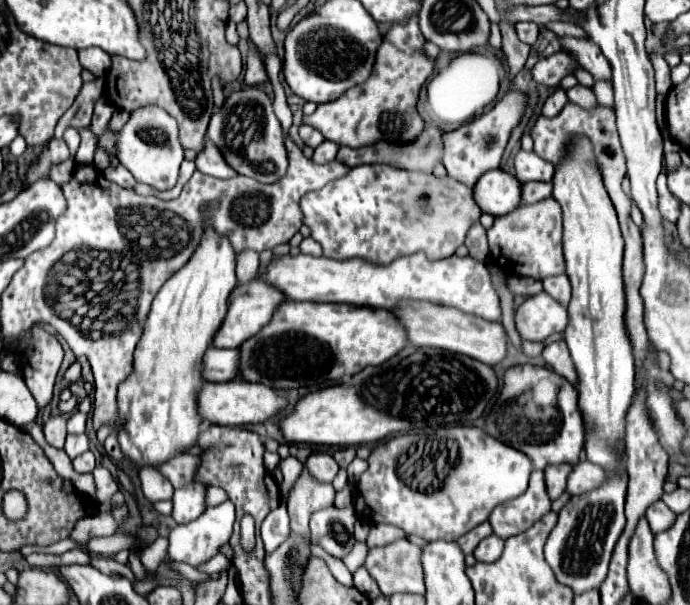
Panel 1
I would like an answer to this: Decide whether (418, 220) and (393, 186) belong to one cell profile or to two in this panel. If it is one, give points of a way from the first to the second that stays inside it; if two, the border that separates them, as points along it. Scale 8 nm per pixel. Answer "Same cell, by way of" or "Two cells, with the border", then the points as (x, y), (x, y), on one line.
Same cell, by way of (410, 197)

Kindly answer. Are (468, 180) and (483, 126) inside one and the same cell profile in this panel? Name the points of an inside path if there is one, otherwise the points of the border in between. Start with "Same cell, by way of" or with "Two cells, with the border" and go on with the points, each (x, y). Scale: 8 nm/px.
Same cell, by way of (474, 171)

